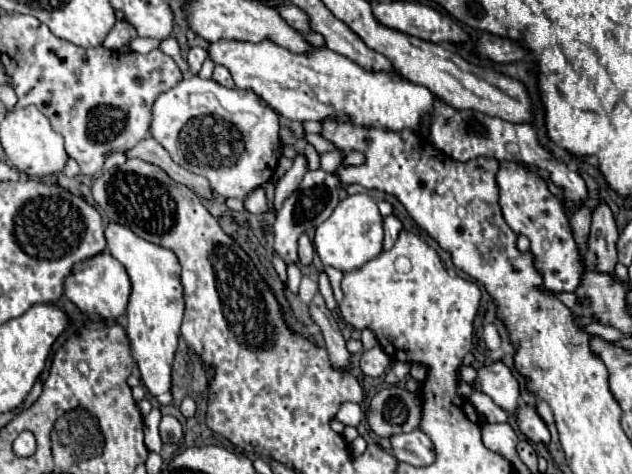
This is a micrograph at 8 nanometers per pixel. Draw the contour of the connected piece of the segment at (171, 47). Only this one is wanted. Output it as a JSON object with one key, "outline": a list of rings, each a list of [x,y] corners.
{"outline":[[[170,36],[170,38],[166,38],[166,40],[162,40],[162,44],[160,44],[160,50],[162,52],[166,52],[166,54],[170,54],[174,60],[176,60],[176,64],[180,66],[180,70],[184,72],[184,76],[186,78],[190,78],[192,74],[190,74],[190,70],[186,70],[186,60],[182,60],[182,56],[180,56],[180,48],[178,48],[178,42]]]}

